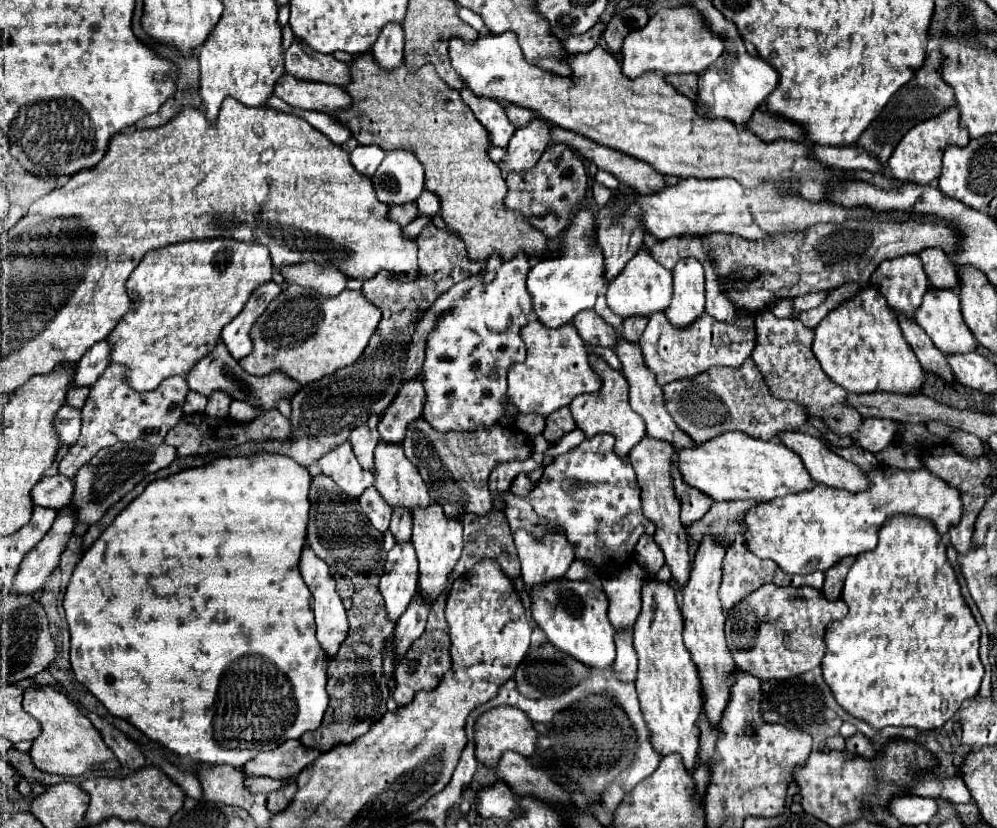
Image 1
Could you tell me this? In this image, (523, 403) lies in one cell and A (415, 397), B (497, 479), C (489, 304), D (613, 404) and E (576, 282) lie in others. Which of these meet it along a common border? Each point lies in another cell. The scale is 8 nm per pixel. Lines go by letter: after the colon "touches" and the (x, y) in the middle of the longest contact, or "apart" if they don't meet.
A: apart
B: apart
C: touches (517, 362)
D: touches (597, 375)
E: touches (550, 327)

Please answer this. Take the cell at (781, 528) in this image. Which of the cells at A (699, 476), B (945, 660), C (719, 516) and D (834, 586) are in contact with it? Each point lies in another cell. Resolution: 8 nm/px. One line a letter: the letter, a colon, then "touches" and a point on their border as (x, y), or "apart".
A: touches (788, 494)
B: touches (904, 513)
C: touches (745, 516)
D: touches (839, 561)

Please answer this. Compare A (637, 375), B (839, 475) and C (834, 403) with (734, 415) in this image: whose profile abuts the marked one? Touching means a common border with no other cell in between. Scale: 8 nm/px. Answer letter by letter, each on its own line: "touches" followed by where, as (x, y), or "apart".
A: touches (673, 418)
B: touches (786, 430)
C: touches (771, 393)

